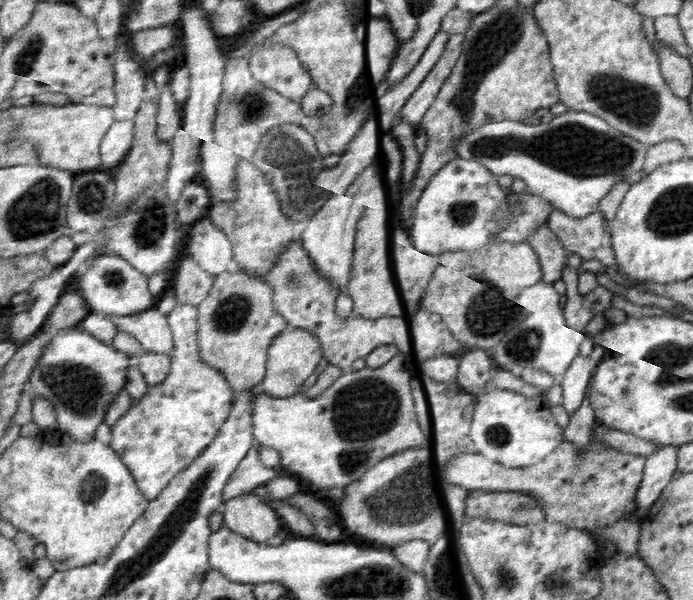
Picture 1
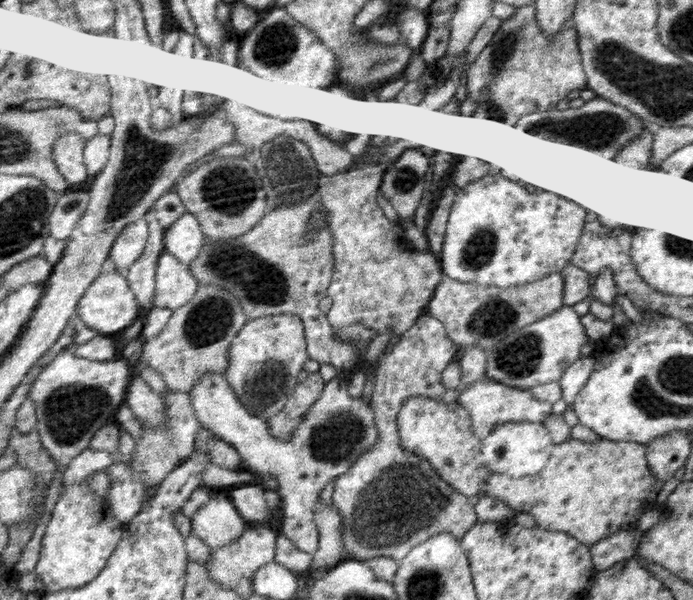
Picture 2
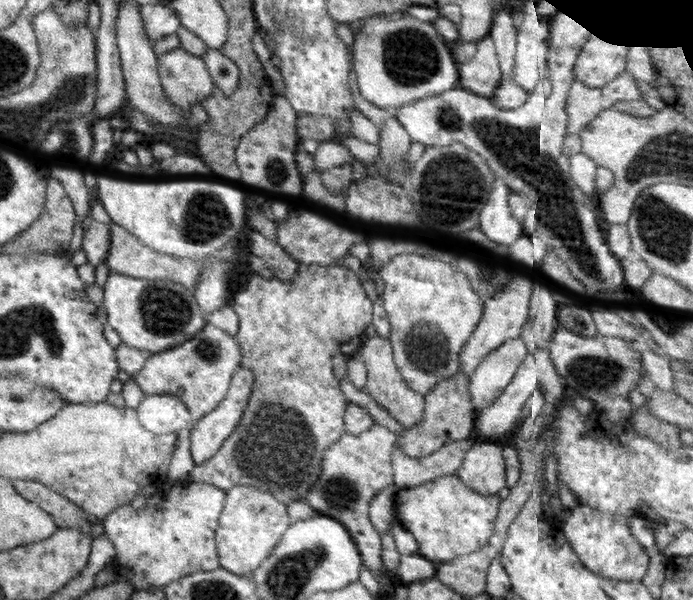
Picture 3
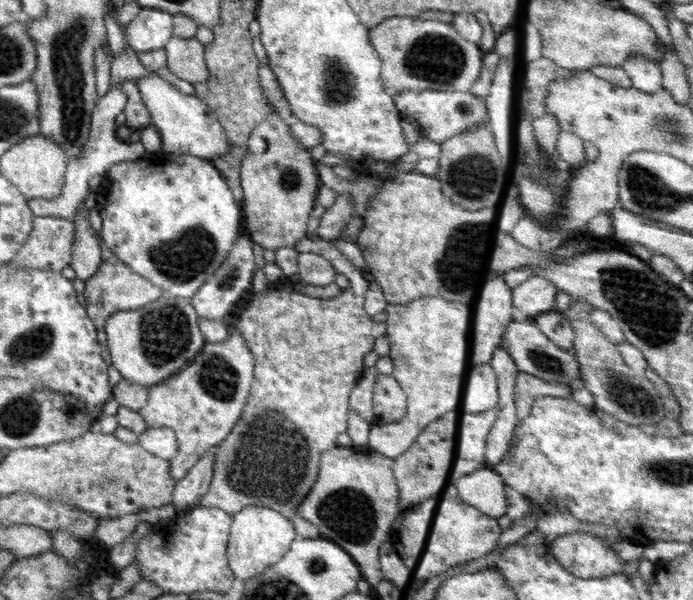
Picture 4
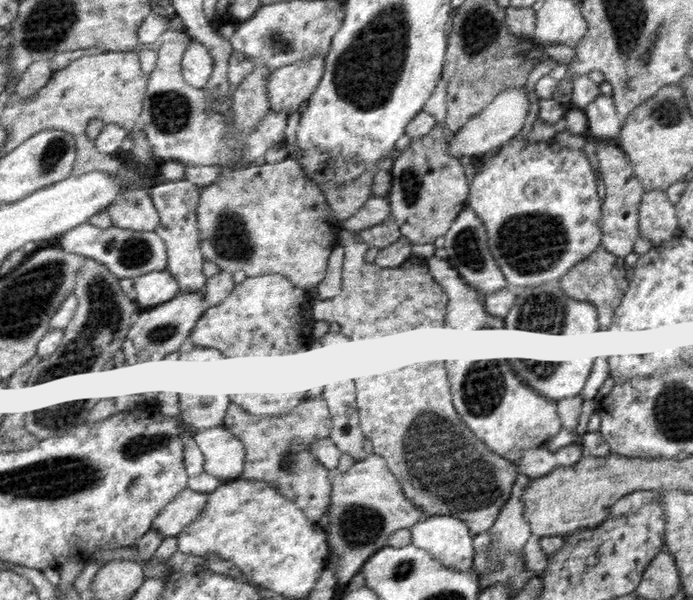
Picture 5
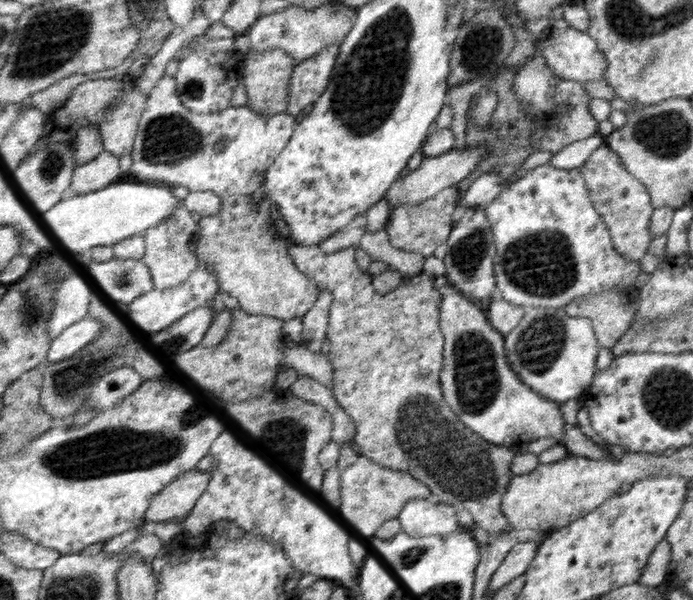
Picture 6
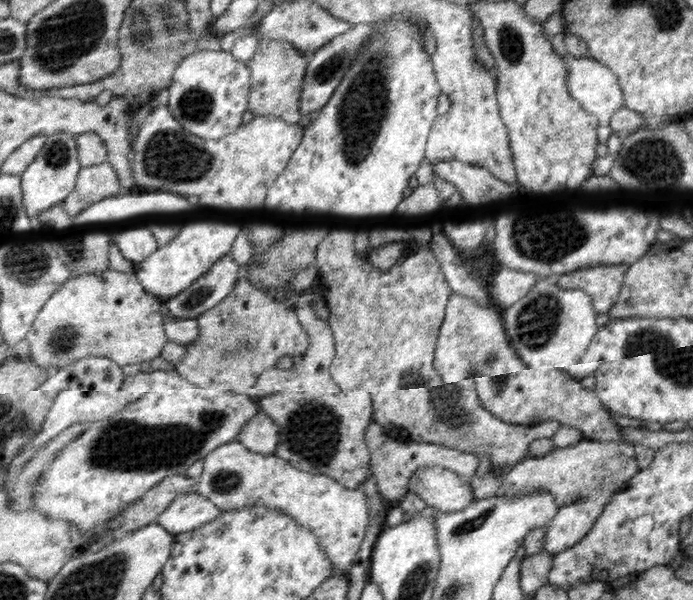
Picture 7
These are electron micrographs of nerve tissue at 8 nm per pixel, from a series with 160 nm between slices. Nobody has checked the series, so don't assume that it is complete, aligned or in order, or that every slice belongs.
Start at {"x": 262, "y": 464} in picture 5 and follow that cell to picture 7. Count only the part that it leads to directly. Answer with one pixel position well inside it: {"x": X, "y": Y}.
{"x": 323, "y": 412}

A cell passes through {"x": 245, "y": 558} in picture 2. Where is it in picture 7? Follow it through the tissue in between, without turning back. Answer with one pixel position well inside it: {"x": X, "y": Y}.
{"x": 233, "y": 476}

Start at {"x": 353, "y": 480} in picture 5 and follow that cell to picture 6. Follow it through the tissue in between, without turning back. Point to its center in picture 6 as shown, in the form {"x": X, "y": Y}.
{"x": 371, "y": 496}

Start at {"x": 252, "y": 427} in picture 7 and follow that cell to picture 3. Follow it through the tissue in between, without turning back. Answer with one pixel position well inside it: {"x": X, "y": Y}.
{"x": 502, "y": 415}

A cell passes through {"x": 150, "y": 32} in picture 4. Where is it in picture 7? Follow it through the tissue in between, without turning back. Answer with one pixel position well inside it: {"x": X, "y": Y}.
{"x": 596, "y": 88}

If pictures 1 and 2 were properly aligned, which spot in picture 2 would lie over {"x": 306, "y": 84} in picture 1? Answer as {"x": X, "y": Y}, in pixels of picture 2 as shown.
{"x": 309, "y": 75}

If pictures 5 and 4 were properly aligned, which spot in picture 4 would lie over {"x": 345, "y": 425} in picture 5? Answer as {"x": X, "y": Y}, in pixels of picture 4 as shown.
{"x": 358, "y": 410}

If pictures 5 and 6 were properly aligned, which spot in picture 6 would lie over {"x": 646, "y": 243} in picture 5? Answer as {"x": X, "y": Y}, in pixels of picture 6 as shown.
{"x": 643, "y": 261}

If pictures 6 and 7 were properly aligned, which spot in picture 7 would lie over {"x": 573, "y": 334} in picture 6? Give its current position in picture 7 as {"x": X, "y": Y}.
{"x": 563, "y": 304}

